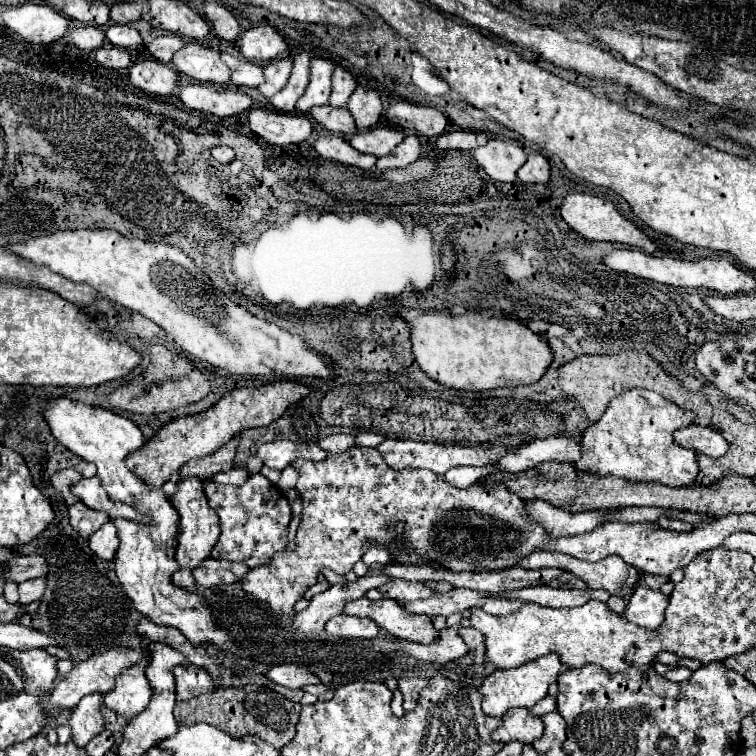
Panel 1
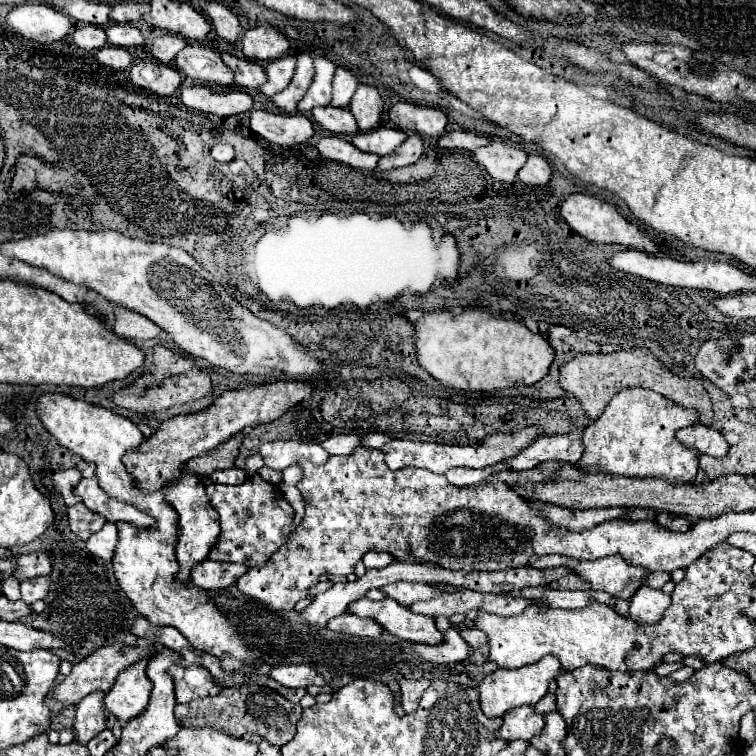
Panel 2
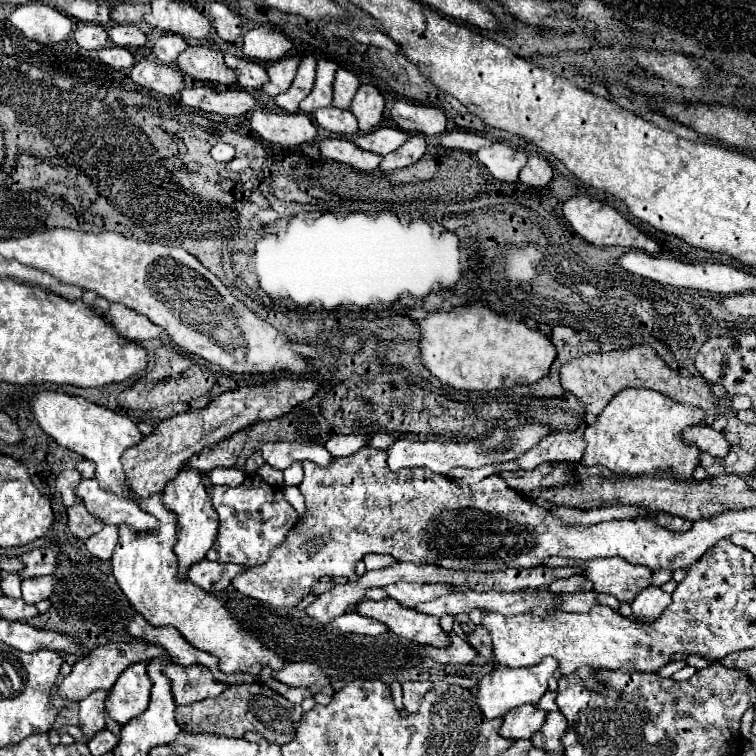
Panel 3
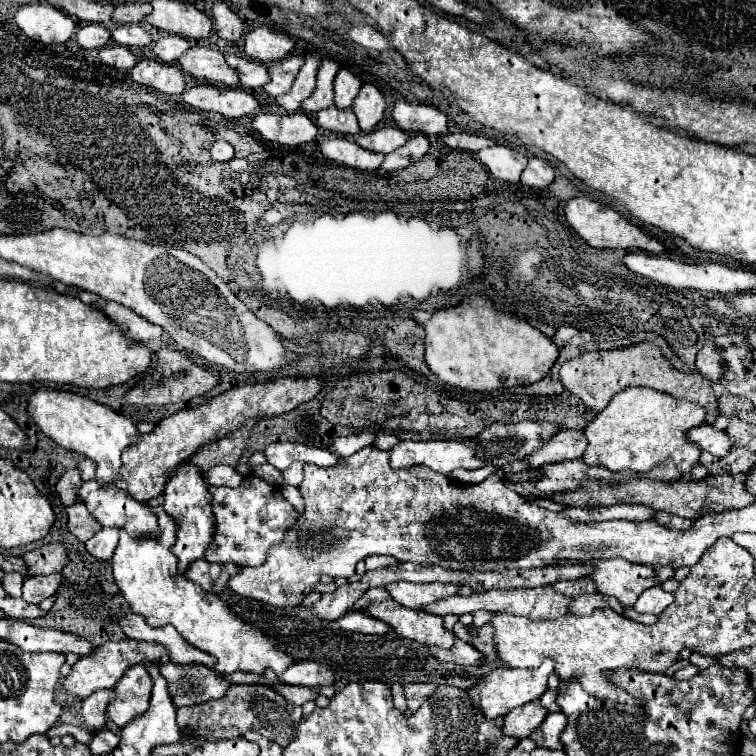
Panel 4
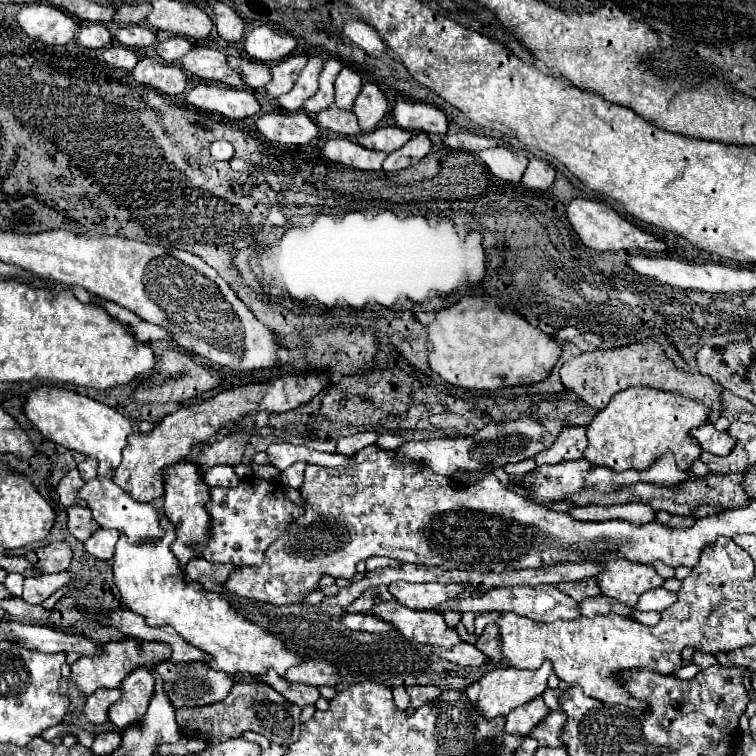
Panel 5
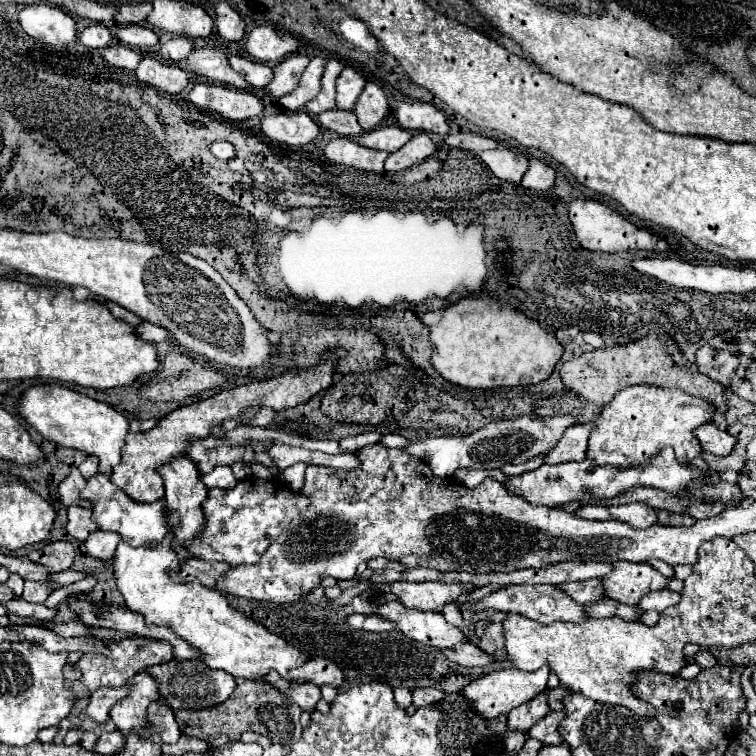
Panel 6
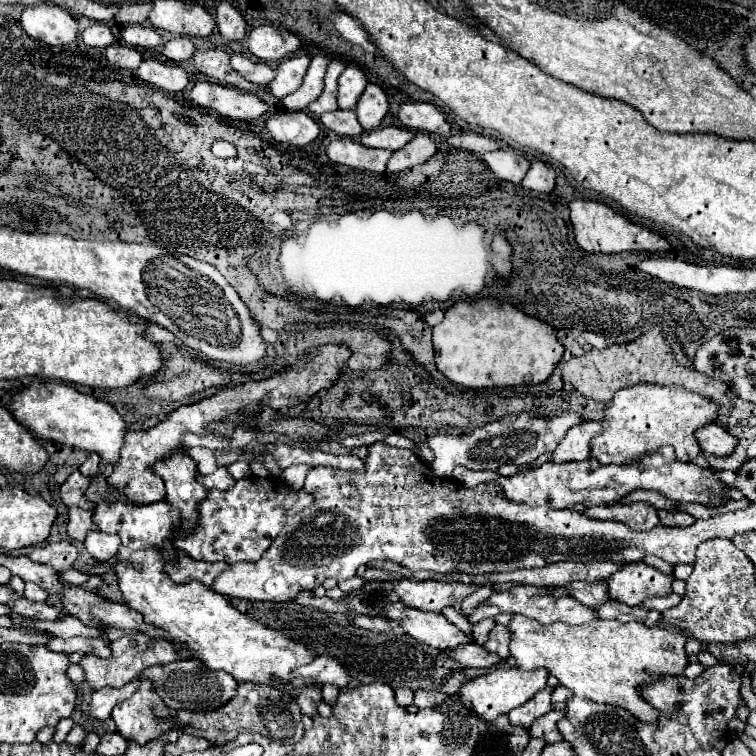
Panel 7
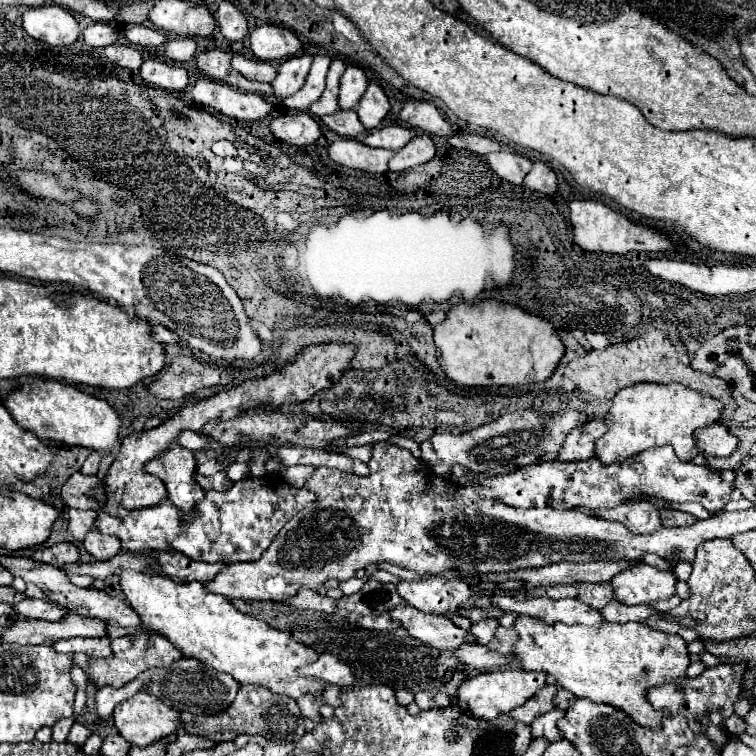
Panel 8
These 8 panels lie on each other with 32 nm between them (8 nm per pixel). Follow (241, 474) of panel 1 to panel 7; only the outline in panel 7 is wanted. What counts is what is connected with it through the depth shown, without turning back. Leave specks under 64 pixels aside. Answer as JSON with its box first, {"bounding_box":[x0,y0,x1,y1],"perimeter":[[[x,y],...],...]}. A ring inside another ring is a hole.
{"bounding_box":[198,466,236,490],"perimeter":[[[222,466],[214,474],[208,474],[208,476],[202,476],[200,474],[198,478],[200,478],[200,484],[204,484],[208,490],[212,490],[212,488],[228,490],[228,488],[232,488],[232,484],[236,484],[236,480],[228,472],[228,468],[222,468]]]}

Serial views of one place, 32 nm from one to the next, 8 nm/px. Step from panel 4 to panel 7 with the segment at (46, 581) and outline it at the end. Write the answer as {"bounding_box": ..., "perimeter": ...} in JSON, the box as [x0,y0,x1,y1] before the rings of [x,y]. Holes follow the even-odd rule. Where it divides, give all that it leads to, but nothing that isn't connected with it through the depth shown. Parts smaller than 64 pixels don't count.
{"bounding_box":[24,568,88,602],"perimeter":[[[70,568],[70,570],[64,570],[64,572],[60,574],[60,580],[64,580],[66,584],[82,584],[82,582],[88,580],[88,574]],[[26,582],[24,598],[32,600],[32,602],[44,602],[48,598],[48,592],[44,588],[40,588],[38,584],[34,584],[34,582]]]}

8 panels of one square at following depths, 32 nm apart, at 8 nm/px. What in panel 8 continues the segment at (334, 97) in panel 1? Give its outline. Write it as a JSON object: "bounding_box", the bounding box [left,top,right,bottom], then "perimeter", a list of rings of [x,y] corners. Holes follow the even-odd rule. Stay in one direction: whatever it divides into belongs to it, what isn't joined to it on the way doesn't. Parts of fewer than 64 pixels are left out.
{"bounding_box":[338,66,368,110],"perimeter":[[[348,66],[340,78],[340,96],[338,96],[340,108],[350,110],[352,106],[356,106],[366,86],[368,86],[368,78],[364,70],[358,66]]]}

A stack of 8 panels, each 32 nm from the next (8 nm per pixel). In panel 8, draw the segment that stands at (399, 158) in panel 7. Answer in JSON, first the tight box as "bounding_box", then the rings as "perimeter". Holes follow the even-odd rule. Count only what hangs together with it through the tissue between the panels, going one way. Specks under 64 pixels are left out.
{"bounding_box":[388,134,436,172],"perimeter":[[[418,134],[412,138],[412,142],[408,142],[404,148],[400,148],[394,158],[388,164],[390,172],[402,172],[402,170],[410,170],[414,166],[426,164],[432,156],[434,156],[436,148],[434,142],[430,140],[428,134]]]}

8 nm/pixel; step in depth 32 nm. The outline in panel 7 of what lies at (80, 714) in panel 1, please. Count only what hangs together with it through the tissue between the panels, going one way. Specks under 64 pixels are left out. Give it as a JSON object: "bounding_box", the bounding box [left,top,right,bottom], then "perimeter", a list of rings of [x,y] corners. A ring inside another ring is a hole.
{"bounding_box":[88,680,138,720],"perimeter":[[[132,680],[130,684],[126,684],[126,686],[122,686],[122,688],[108,688],[108,686],[106,686],[106,688],[94,690],[94,692],[92,692],[92,704],[90,704],[90,708],[88,708],[90,716],[96,718],[96,720],[106,720],[106,718],[110,716],[112,708],[114,708],[118,702],[130,698],[136,688],[138,688],[138,682]]]}

